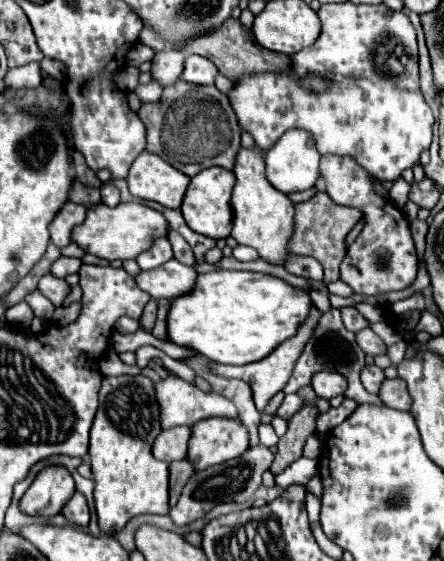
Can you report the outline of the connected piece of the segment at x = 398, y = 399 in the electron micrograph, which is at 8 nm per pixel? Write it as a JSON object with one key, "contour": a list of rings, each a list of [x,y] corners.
{"contour":[[[401,378],[385,380],[385,384],[381,386],[381,392],[379,392],[379,398],[389,408],[403,410],[403,412],[411,410],[411,396],[409,396],[405,380],[401,380]]]}

